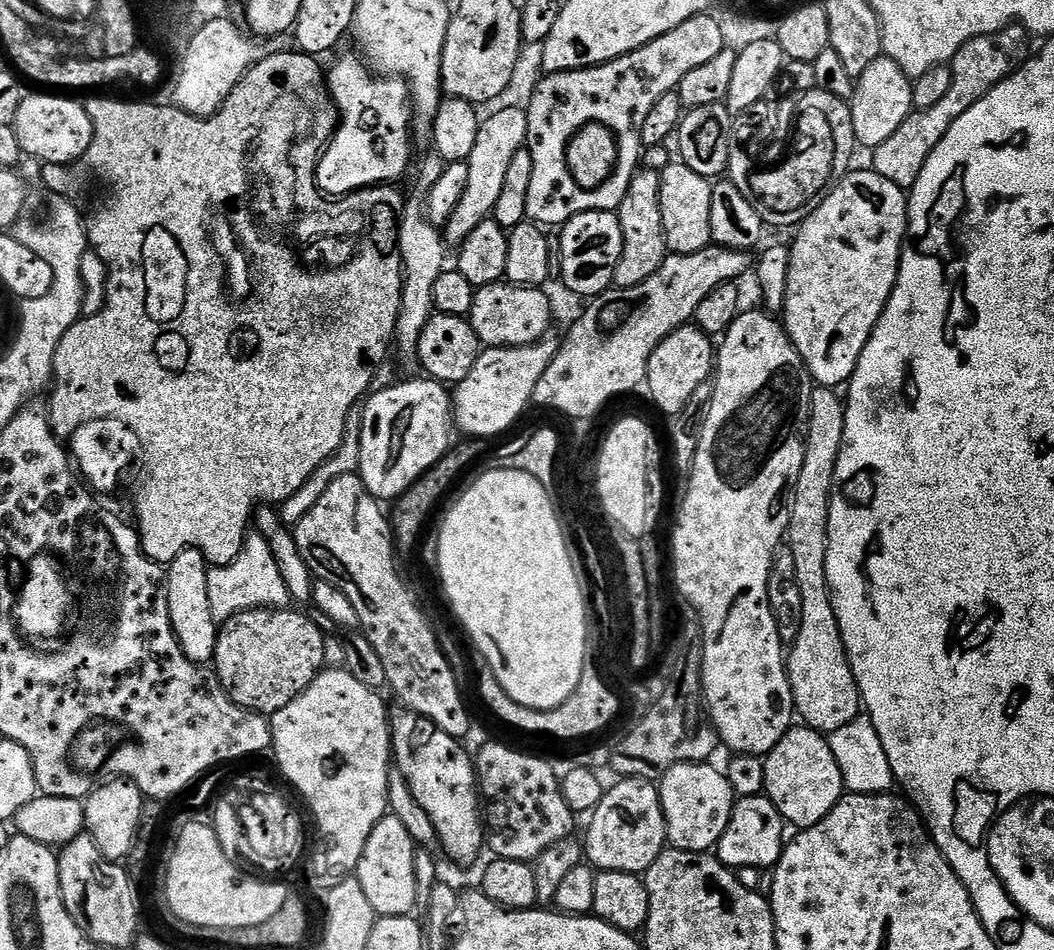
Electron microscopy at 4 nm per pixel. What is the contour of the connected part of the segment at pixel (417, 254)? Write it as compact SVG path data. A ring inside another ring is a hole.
M432 154L420 168L420 177L416 180L416 189L412 197L408 196L403 201L403 211L399 214L400 265L404 267L404 285L402 286L402 298L400 299L400 313L396 323L394 337L395 351L400 351L400 360L408 368L416 368L418 361L418 342L426 322L434 314L432 298L434 296L434 282L438 282L438 274L446 271L444 264L444 248L446 241L439 227L433 227L427 219L425 212L425 196L434 186L442 171L442 161L439 156Z

